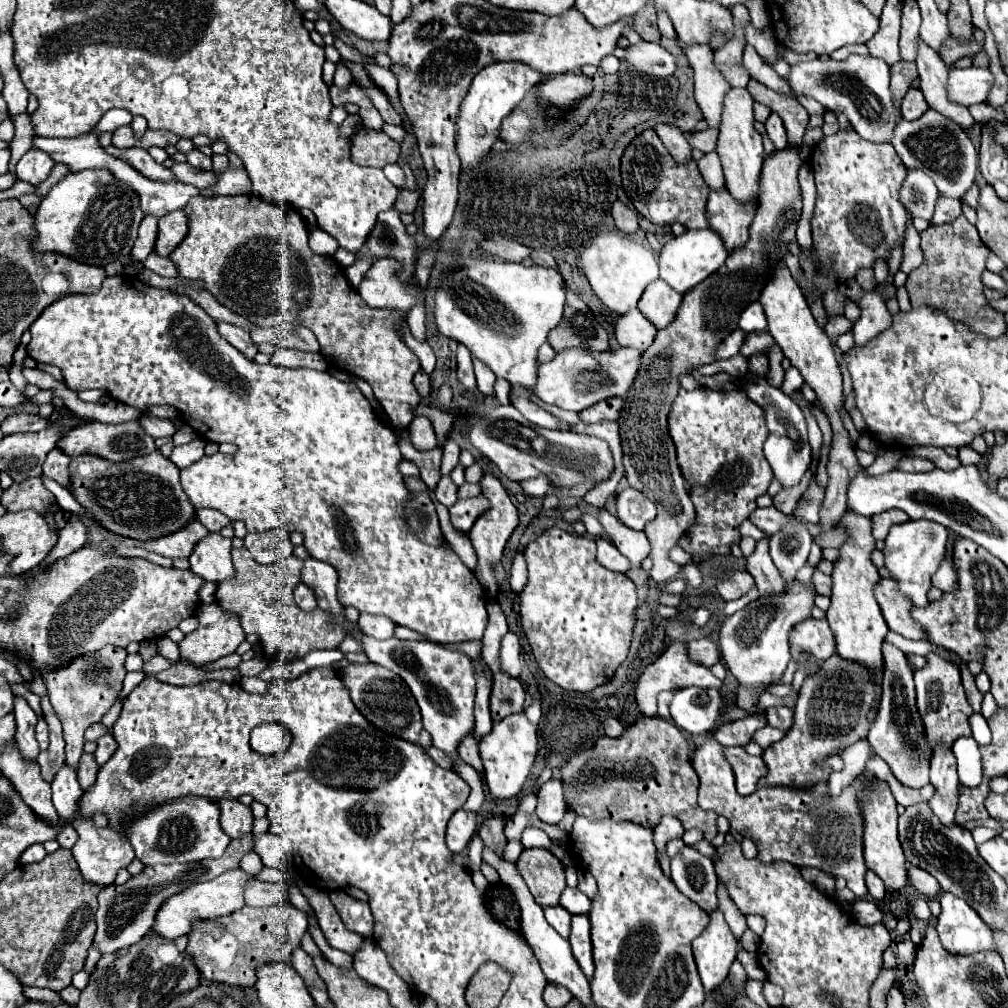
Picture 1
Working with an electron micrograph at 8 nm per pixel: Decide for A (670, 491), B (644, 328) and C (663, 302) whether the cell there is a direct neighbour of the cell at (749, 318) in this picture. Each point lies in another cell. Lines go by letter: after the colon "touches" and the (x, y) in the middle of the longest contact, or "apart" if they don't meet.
A: touches (742, 312)
B: apart
C: apart

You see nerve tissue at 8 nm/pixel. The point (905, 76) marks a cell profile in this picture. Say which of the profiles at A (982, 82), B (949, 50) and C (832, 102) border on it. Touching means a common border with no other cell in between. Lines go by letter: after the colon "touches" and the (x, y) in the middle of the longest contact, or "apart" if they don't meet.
A: apart
B: apart
C: touches (890, 89)

